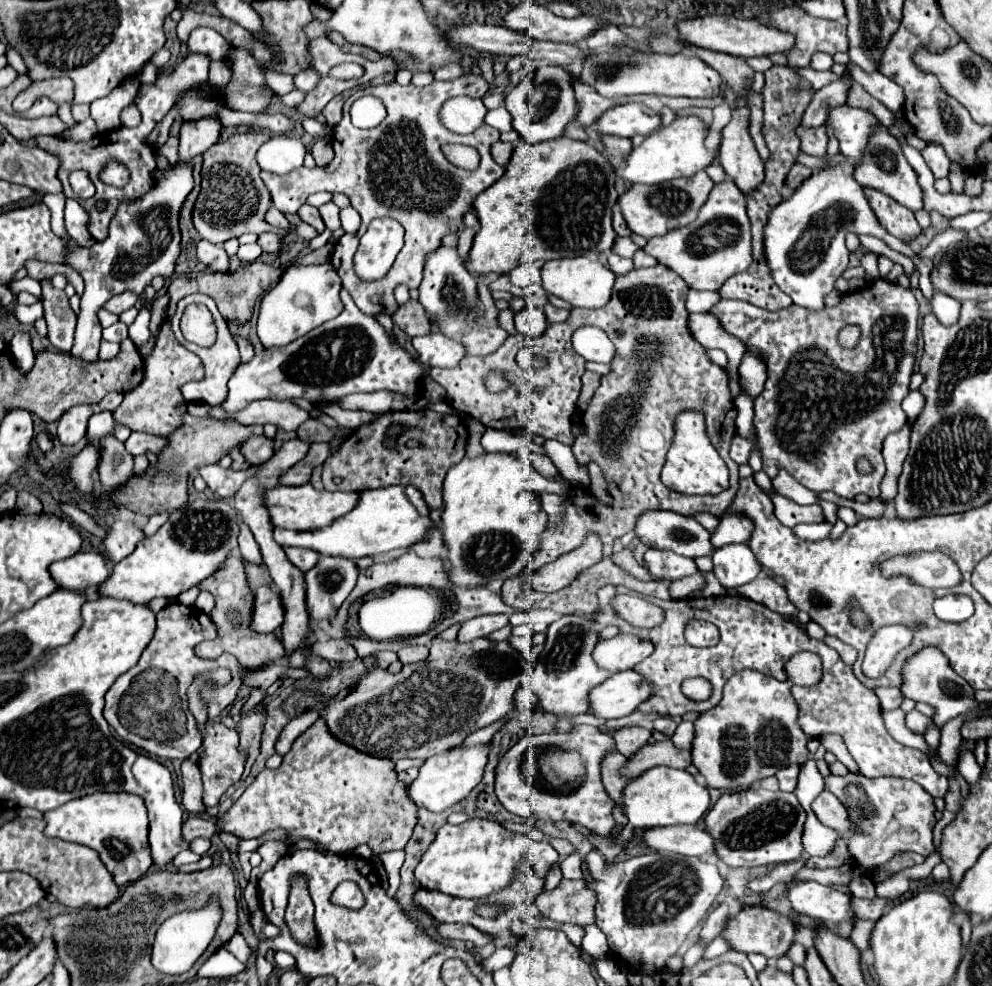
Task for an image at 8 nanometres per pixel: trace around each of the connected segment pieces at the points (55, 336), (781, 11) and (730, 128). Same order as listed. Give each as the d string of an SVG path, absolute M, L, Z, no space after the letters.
M42 280L42 304L44 318L48 322L48 340L58 350L70 350L76 330L76 314L70 308L68 296L64 290L50 286L50 280Z
M782 6L782 8L772 8L768 14L760 14L758 20L764 26L774 26L780 32L792 34L794 36L794 46L792 50L786 52L788 66L792 68L808 68L812 54L816 52L826 52L826 54L836 54L836 52L846 52L848 50L848 36L846 36L846 26L834 20L824 20L824 18L812 18L800 6Z
M738 98L738 108L732 114L732 122L722 130L720 164L728 178L744 192L756 190L764 182L764 162L758 156L754 142L748 134L748 108L742 98Z

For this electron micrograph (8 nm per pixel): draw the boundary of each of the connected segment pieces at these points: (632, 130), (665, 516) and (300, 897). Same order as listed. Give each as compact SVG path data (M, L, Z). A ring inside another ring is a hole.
M620 104L606 110L596 120L596 132L600 136L612 134L612 136L624 136L632 138L636 134L650 136L660 126L658 112L650 110L644 104Z
M644 510L644 514L640 514L640 518L636 518L634 532L640 538L640 542L646 544L648 548L672 550L674 554L688 556L688 558L698 558L698 556L710 556L712 554L710 532L704 526L700 526L694 518L680 516L672 510Z
M300 874L300 878L292 878L292 890L288 898L285 920L288 920L292 934L304 944L314 944L312 940L316 932L314 932L312 916L314 916L314 906L308 894L308 878Z

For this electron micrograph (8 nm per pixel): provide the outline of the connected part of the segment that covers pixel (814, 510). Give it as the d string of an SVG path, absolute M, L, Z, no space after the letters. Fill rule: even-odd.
M776 492L770 494L772 498L772 504L774 504L774 514L776 518L792 528L796 524L802 524L802 522L822 522L824 520L824 514L822 514L822 508L818 504L810 504L810 506L800 506Z

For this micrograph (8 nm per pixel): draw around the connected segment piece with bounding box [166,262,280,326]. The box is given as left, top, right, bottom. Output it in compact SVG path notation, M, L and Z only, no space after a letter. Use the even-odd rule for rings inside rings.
M250 262L250 264L242 264L236 272L228 272L228 274L214 274L214 272L208 272L208 274L202 274L198 278L174 278L166 290L168 294L169 306L167 314L171 318L177 309L177 302L182 296L188 296L188 294L206 294L210 296L216 306L220 308L220 314L226 316L226 321L233 323L232 326L242 326L252 316L252 310L254 310L254 302L270 288L272 282L276 282L280 278L280 270L274 268L272 264L266 264L266 262Z

